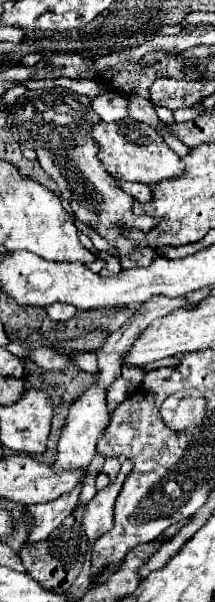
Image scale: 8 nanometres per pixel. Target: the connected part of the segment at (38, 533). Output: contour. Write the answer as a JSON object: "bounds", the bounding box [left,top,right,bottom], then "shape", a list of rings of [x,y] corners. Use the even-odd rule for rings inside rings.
{"bounds":[25,485,81,545],"shape":[[[81,485],[75,487],[71,493],[61,495],[55,501],[39,503],[39,505],[25,505],[25,513],[33,521],[31,531],[27,531],[25,545],[47,541],[47,537],[73,513],[79,493],[81,493]]]}

